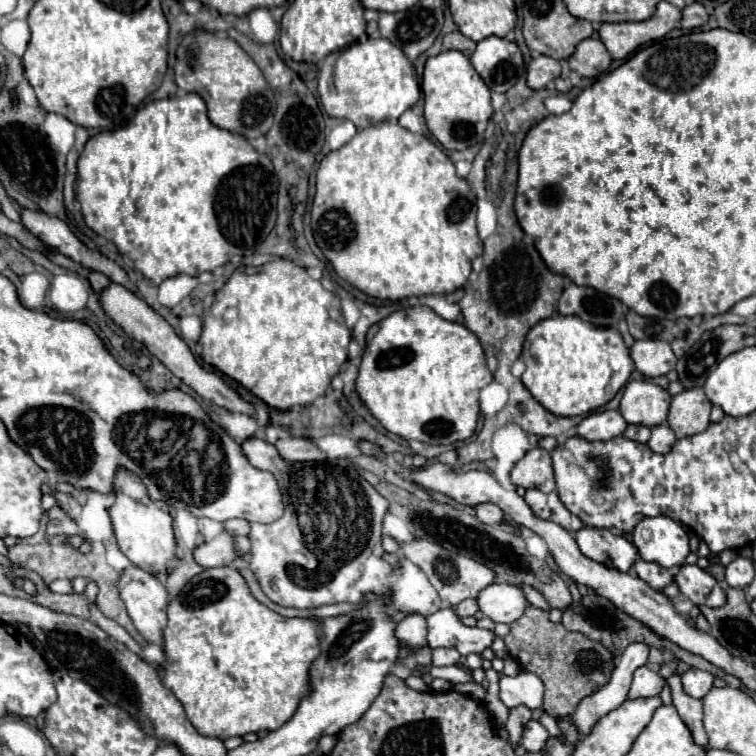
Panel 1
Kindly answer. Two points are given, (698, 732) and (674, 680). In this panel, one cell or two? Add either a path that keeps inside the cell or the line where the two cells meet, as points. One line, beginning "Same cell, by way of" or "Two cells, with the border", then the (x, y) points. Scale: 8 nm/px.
Same cell, by way of (696, 728)

